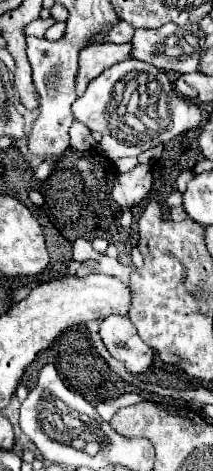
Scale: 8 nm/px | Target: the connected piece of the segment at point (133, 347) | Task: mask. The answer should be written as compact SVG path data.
M121 315L103 319L99 335L109 353L119 359L131 373L145 373L153 363L153 349L137 335L133 323Z

